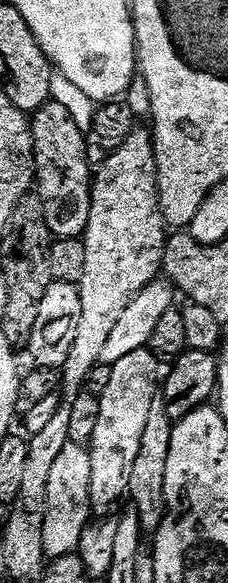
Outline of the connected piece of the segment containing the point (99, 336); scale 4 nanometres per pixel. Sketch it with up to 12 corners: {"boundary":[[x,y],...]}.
{"boundary":[[136,127],[90,187],[72,402],[128,303],[162,273],[154,135]]}

